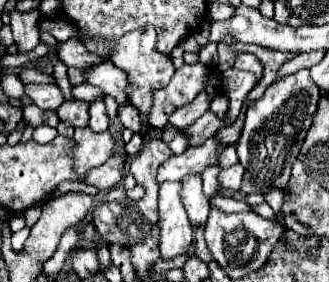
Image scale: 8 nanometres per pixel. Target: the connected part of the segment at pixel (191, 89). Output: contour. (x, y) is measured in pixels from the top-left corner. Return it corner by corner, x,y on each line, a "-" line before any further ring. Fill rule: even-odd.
202,62
198,64
184,64
176,70
172,82
166,88
154,92
154,104
150,110
150,124
154,130
162,130
166,118
182,104
192,102
206,86
208,80
208,66

